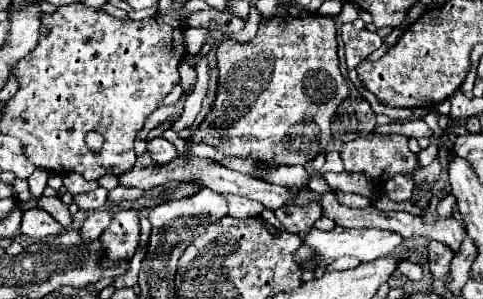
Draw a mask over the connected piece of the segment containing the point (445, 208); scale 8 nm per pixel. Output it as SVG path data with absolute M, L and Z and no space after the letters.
M452 194L444 196L444 198L438 202L438 208L436 208L438 218L440 218L440 220L450 218L450 216L454 214L454 210L456 210L456 208L458 208L458 206L456 206L456 196L452 196Z

